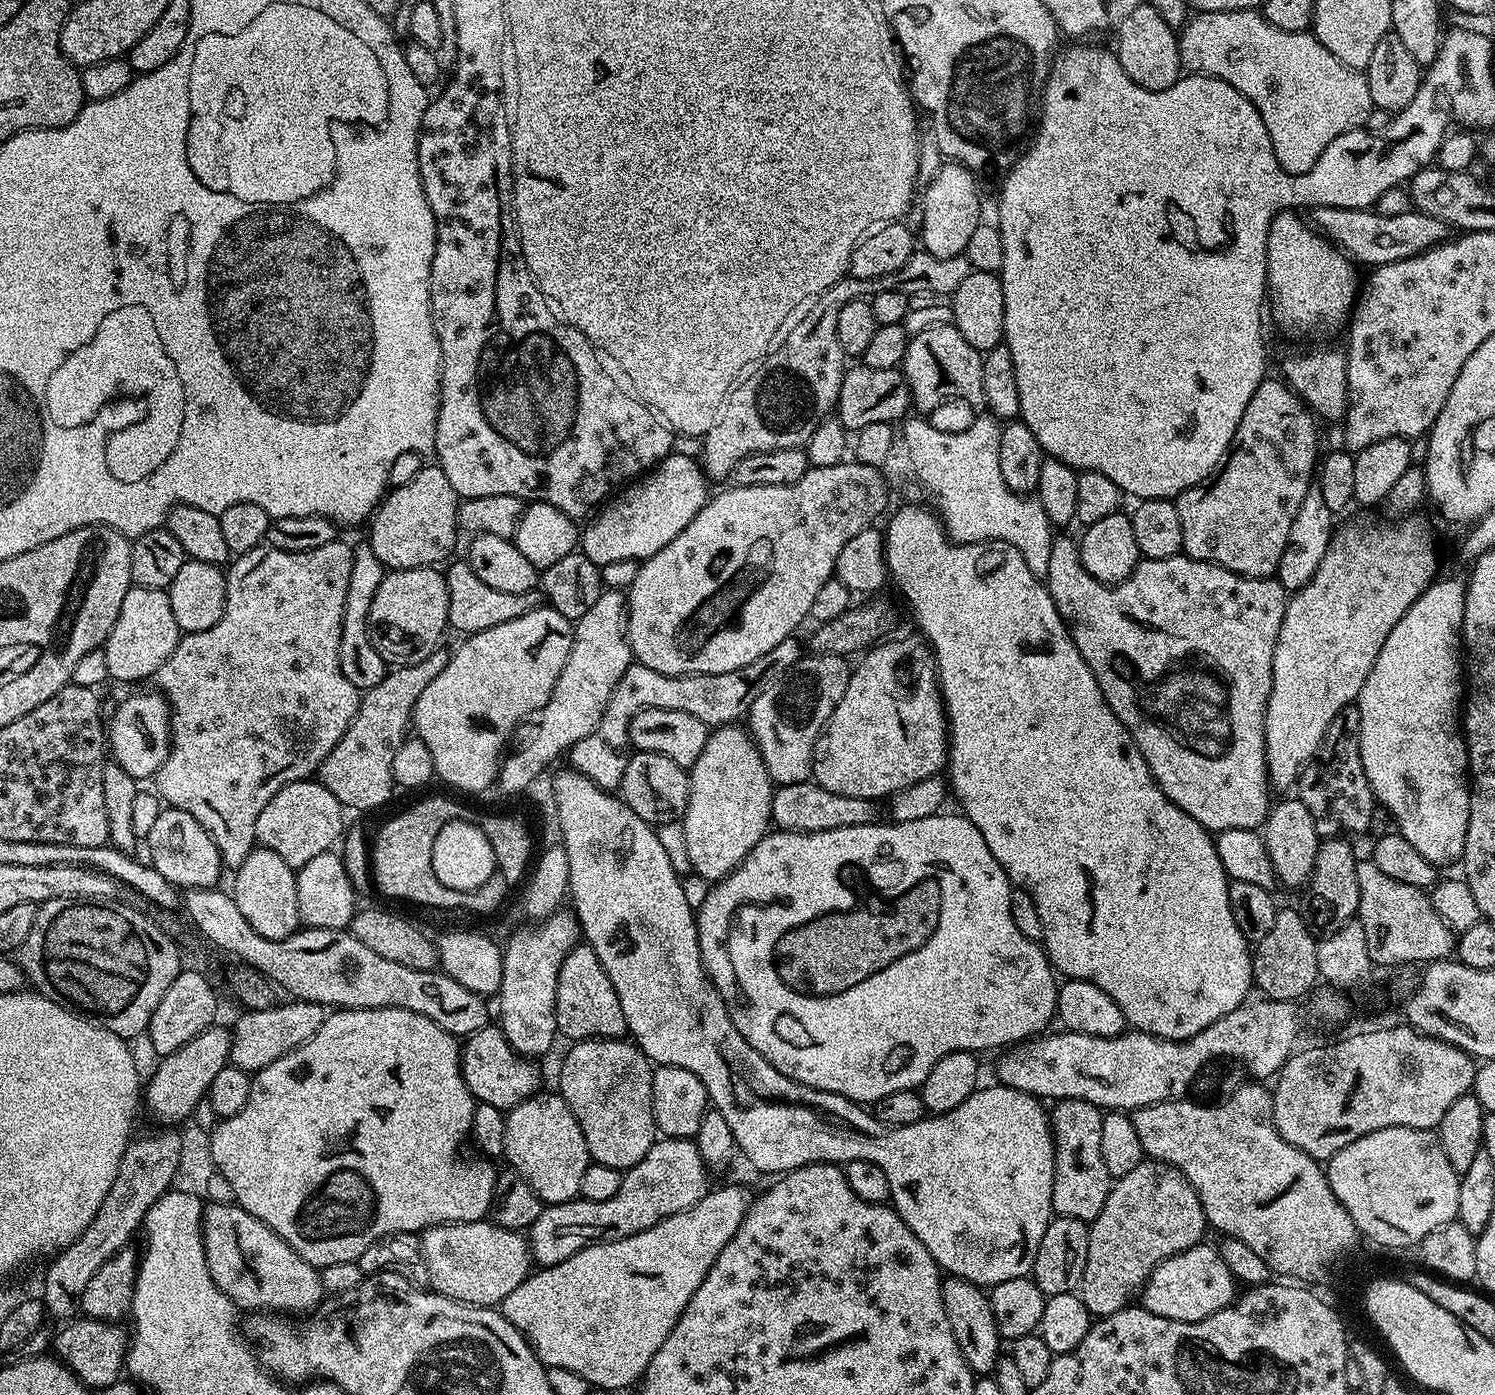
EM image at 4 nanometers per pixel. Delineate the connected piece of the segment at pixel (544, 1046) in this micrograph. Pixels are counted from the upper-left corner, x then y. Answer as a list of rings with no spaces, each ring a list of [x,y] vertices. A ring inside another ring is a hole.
[[[556,910],[543,917],[537,928],[520,928],[503,945],[504,961],[502,962],[502,986],[498,993],[500,1000],[500,1021],[498,1027],[510,1042],[515,1052],[529,1058],[540,1058],[543,1052],[552,1048],[552,1039],[557,1039],[556,1026],[556,983],[558,970],[562,970],[562,962],[570,949],[575,948],[581,939],[580,924],[575,915],[568,910]]]

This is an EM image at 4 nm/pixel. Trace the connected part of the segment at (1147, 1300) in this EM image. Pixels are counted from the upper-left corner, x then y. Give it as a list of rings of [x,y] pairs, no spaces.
[[[1201,1242],[1185,1252],[1162,1261],[1142,1287],[1142,1306],[1150,1314],[1178,1322],[1198,1322],[1232,1303],[1238,1295],[1238,1281],[1215,1247]]]

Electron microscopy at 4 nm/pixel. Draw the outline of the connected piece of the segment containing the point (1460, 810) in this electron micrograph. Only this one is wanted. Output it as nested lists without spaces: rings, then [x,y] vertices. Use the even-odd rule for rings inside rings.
[[[1437,579],[1425,590],[1422,595],[1402,614],[1398,626],[1390,630],[1390,638],[1382,646],[1366,682],[1362,686],[1358,697],[1360,710],[1360,757],[1362,758],[1362,770],[1366,770],[1366,778],[1372,787],[1372,794],[1376,797],[1379,807],[1385,808],[1390,815],[1396,819],[1395,827],[1404,835],[1406,842],[1426,858],[1426,862],[1437,866],[1452,864],[1461,859],[1466,846],[1466,830],[1470,822],[1470,802],[1472,793],[1470,791],[1470,769],[1468,766],[1468,746],[1462,731],[1462,693],[1466,684],[1462,679],[1462,636],[1461,629],[1464,626],[1464,603],[1466,602],[1467,583],[1460,580]]]

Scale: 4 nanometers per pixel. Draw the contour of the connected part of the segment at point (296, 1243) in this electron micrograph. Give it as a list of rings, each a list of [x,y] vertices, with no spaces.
[[[341,1008],[329,1011],[322,1026],[318,1026],[318,1030],[305,1044],[282,1054],[282,1058],[270,1062],[270,1066],[252,1076],[250,1098],[246,1098],[246,1106],[242,1106],[242,1110],[234,1116],[223,1117],[212,1129],[210,1135],[215,1171],[220,1172],[226,1182],[230,1182],[236,1195],[235,1203],[254,1214],[254,1218],[266,1222],[270,1230],[277,1232],[298,1255],[306,1258],[306,1262],[313,1264],[317,1270],[334,1266],[338,1262],[359,1261],[366,1246],[395,1232],[420,1234],[425,1228],[433,1228],[435,1224],[465,1224],[481,1219],[482,1214],[492,1211],[492,1195],[498,1168],[488,1158],[456,1161],[460,1143],[469,1139],[477,1106],[460,1069],[461,1051],[462,1044],[457,1037],[442,1030],[438,1022],[430,1022],[430,1018],[414,1014],[414,1010]]]

